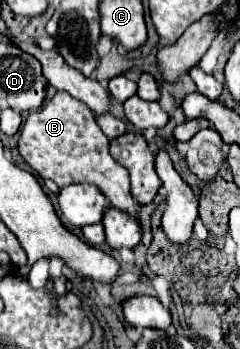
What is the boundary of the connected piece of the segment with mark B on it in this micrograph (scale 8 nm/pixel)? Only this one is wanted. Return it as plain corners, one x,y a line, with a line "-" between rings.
57,92
45,106
27,116
19,138
19,154
41,178
51,178
59,188
67,184
93,184
111,204
135,216
127,170
109,154
109,140
93,112
67,92

